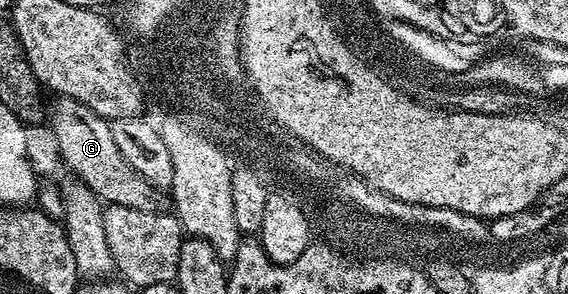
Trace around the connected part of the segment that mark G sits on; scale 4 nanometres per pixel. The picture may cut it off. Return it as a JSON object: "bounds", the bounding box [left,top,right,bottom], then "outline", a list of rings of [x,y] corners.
{"bounds":[50,98,173,213],"outline":[[[77,98],[55,99],[57,102],[50,110],[50,134],[56,137],[56,146],[64,157],[64,162],[73,170],[75,177],[86,184],[94,192],[101,203],[122,208],[138,208],[138,212],[169,213],[173,209],[173,199],[165,191],[160,190],[150,180],[146,180],[118,152],[118,144],[114,144],[114,126],[111,121],[95,114],[85,102]]]}

